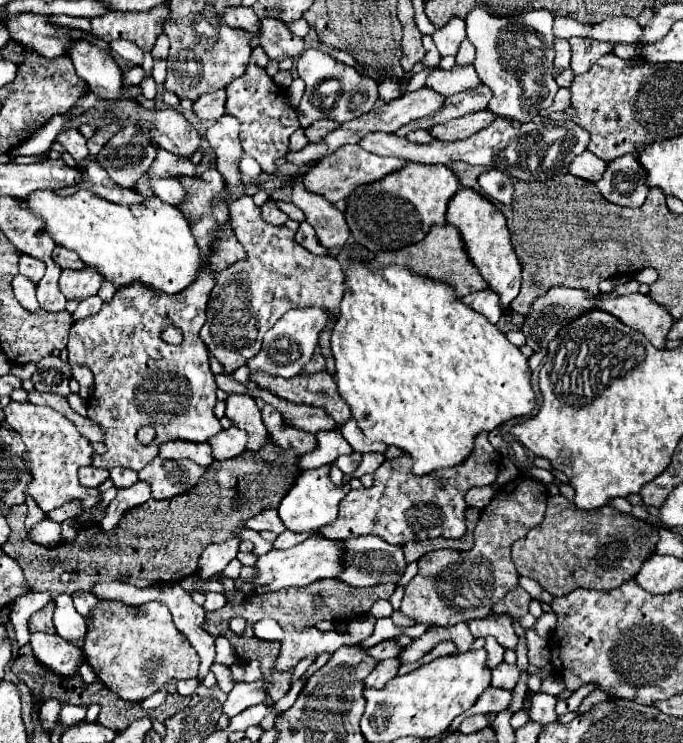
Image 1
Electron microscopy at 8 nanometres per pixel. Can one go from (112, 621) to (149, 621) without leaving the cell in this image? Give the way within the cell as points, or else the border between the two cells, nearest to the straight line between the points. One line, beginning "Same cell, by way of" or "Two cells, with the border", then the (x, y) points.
Same cell, by way of (130, 625)

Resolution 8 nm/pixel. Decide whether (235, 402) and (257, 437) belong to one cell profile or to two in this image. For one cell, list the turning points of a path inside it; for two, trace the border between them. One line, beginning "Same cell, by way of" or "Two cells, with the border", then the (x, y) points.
Same cell, by way of (251, 418)

